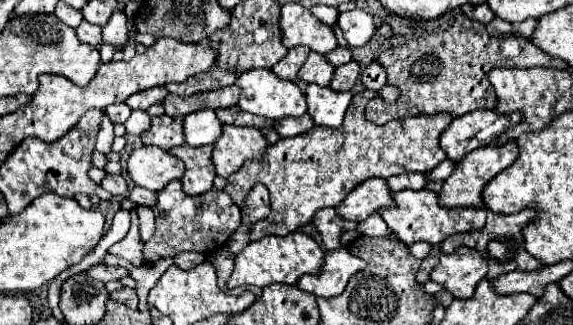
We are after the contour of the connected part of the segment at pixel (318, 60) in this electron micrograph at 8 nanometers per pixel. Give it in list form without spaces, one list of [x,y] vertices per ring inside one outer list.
[[[310,52],[310,56],[306,58],[304,66],[298,72],[300,80],[314,82],[318,86],[328,86],[332,76],[334,76],[334,66],[328,64],[328,60],[318,52]]]

